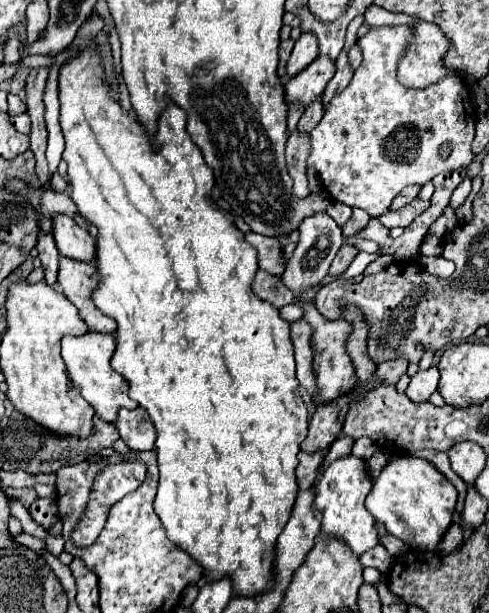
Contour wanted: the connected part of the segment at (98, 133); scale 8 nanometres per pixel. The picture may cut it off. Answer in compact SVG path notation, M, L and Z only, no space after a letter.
M91 16L91 18L81 26L81 30L79 30L79 34L77 34L73 46L81 46L83 50L81 50L81 54L79 54L77 58L73 58L73 60L69 60L67 64L61 66L61 74L59 74L59 102L61 102L61 128L63 128L63 136L65 136L65 152L63 152L63 160L69 164L69 172L67 172L67 174L69 174L69 180L71 180L71 198L73 198L73 202L77 204L79 212L81 212L91 224L95 224L95 226L99 228L99 236L97 236L97 260L95 260L95 264L97 264L97 270L101 272L101 288L97 288L97 292L93 292L93 300L95 300L95 306L97 306L103 314L111 316L111 318L117 322L117 332L115 332L115 336L117 336L117 352L115 352L115 356L113 356L113 360L111 360L111 366L113 366L115 372L119 372L119 374L129 382L129 396L131 396L135 402L139 402L139 404L147 410L147 414L151 416L151 420L153 420L153 424L155 424L155 430L157 430L155 452L157 452L157 464L159 464L161 478L159 478L157 496L155 496L153 506L155 506L155 514L159 516L159 520L161 520L161 524L163 524L163 528L165 528L165 532L167 532L167 538L169 538L173 544L177 544L181 550L185 550L185 552L187 552L187 554L189 554L189 556L191 556L191 558L203 568L203 574L207 576L207 582L221 580L221 578L231 578L231 582L233 582L233 596L259 596L261 592L269 592L269 590L275 588L275 578L273 578L275 544L277 544L277 536L283 532L287 520L289 520L289 516L291 516L291 510L293 510L293 504L295 504L295 498L297 498L297 490L299 490L299 488L297 488L297 478L295 478L295 468L297 468L297 464L299 464L297 454L299 454L299 444L301 444L301 442L305 440L305 436L307 436L307 408L305 408L305 402L303 402L301 398L295 398L295 392L299 390L299 380L297 380L297 376L295 376L295 358L293 358L293 342L291 342L291 338L289 338L289 324L287 324L285 320L281 320L279 310L273 308L273 304L265 304L263 300L257 300L257 296L253 296L253 290L249 288L249 284L253 282L253 272L257 272L257 250L255 250L253 246L249 246L247 240L243 238L243 232L237 230L237 226L233 224L233 216L231 216L229 212L221 210L221 208L213 202L213 198L211 198L211 194L209 194L211 188L213 188L213 172L211 172L211 168L205 164L205 160L203 160L199 148L189 140L189 134L185 132L185 120L187 120L187 118L185 118L185 112L181 112L181 108L177 108L175 104L169 104L167 110L165 110L165 112L161 114L161 118L159 118L157 134L151 138L151 136L147 134L147 130L145 130L137 120L131 120L129 114L119 106L119 102L115 102L115 100L111 98L111 94L109 94L109 86L103 82L101 56L89 46L89 44L91 44L91 38L93 38L101 28L103 28L103 20L101 20L99 16Z

